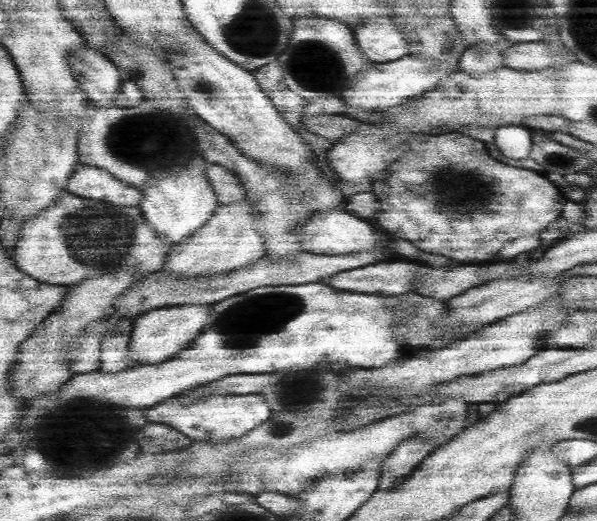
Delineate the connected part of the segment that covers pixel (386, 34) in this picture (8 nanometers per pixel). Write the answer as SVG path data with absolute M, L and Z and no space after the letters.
M391 23L363 25L355 29L355 41L359 51L371 61L395 61L409 56L409 45L403 35Z

